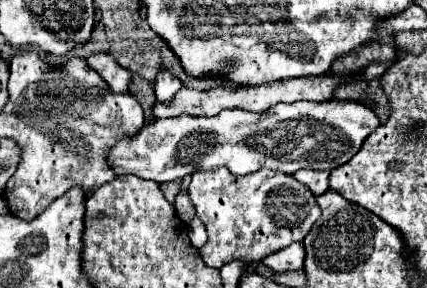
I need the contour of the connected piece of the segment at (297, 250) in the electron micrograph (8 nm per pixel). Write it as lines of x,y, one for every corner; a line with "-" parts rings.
288,245
286,249
280,249
278,253
272,253
270,257
262,259
258,265
266,265
272,271
296,271
304,265
304,245

